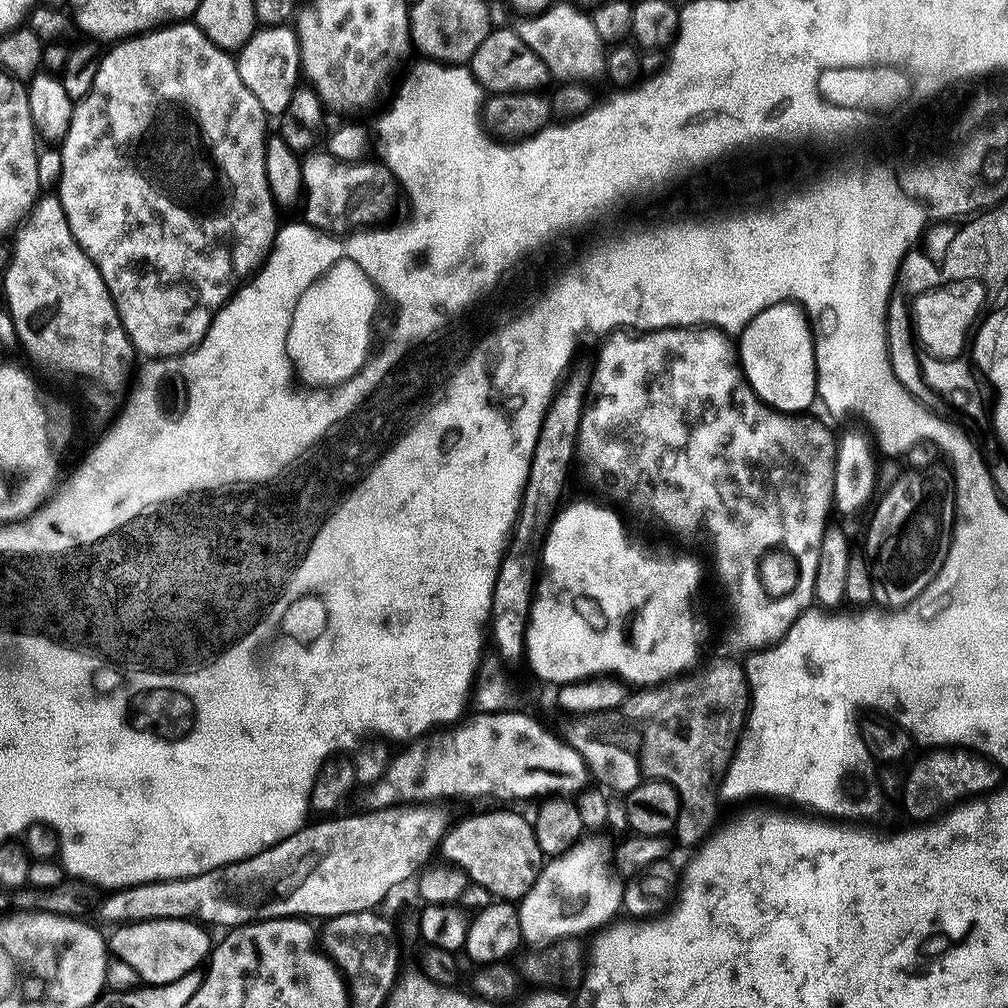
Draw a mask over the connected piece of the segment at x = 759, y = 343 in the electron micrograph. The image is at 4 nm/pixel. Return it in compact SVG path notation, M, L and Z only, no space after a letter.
M792 302L775 304L757 314L738 336L738 359L756 397L777 410L808 410L816 395L816 346L812 343L810 321L803 308Z

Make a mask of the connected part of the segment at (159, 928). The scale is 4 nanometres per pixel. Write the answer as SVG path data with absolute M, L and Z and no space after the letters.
M143 920L113 927L106 947L115 959L132 967L145 985L169 984L182 978L182 974L197 971L209 959L210 943L203 930L199 923L190 920Z

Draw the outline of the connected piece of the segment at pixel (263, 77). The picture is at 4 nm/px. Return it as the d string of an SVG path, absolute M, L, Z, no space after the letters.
M288 26L261 27L235 57L236 69L238 74L242 74L242 82L246 82L246 90L258 98L258 106L262 106L264 113L272 118L280 118L287 113L302 74L300 41L297 33L290 29Z

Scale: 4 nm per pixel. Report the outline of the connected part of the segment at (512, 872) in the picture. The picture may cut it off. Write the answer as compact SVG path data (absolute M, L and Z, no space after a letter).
M480 812L464 816L468 824L462 820L464 828L468 828L468 878L471 883L481 884L494 898L504 902L519 902L534 886L540 869L546 863L546 857L538 846L535 827L528 824L516 812Z

